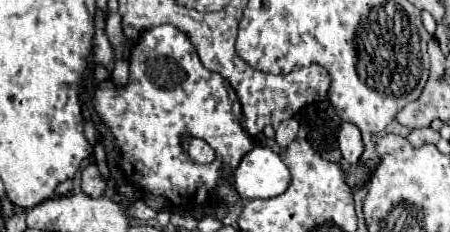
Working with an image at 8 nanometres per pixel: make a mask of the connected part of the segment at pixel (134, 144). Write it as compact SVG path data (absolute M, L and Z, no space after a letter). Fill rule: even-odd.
M158 25L142 35L130 55L128 87L114 89L110 83L102 83L96 89L94 109L98 109L102 121L112 129L116 137L122 155L122 169L128 179L144 191L148 189L154 195L166 197L176 207L192 207L208 201L220 181L220 167L228 165L230 169L236 169L240 159L254 147L250 135L244 133L238 123L242 117L242 109L230 83L222 75L208 71L200 63L200 57L196 55L190 39L172 25ZM186 137L204 139L216 151L216 161L210 165L194 163L182 147Z

